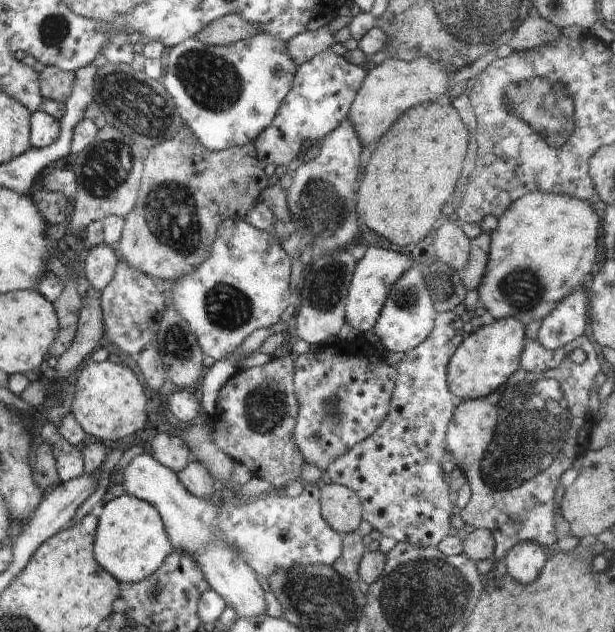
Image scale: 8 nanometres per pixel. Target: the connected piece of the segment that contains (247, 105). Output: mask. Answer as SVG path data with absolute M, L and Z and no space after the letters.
M268 34L226 46L204 44L194 37L171 47L162 84L198 142L208 150L221 151L252 143L272 124L292 88L296 69L286 42Z

